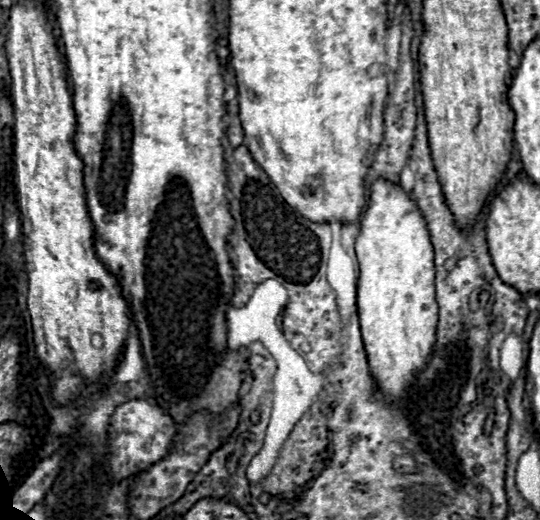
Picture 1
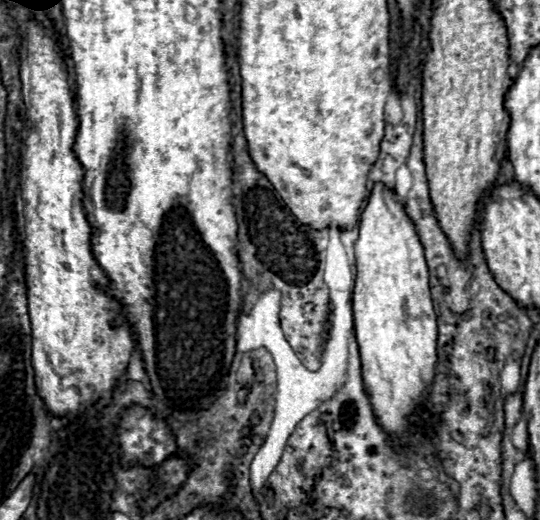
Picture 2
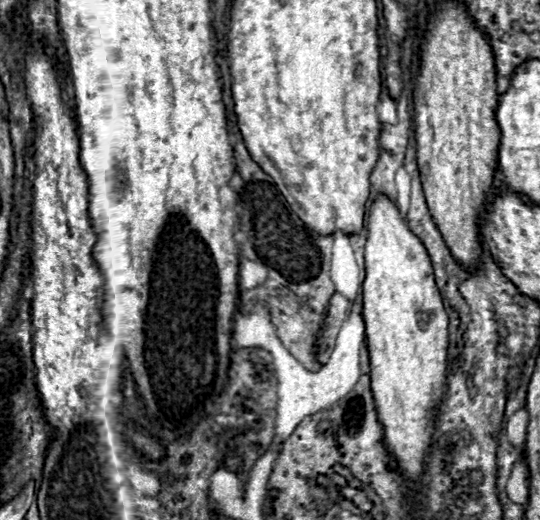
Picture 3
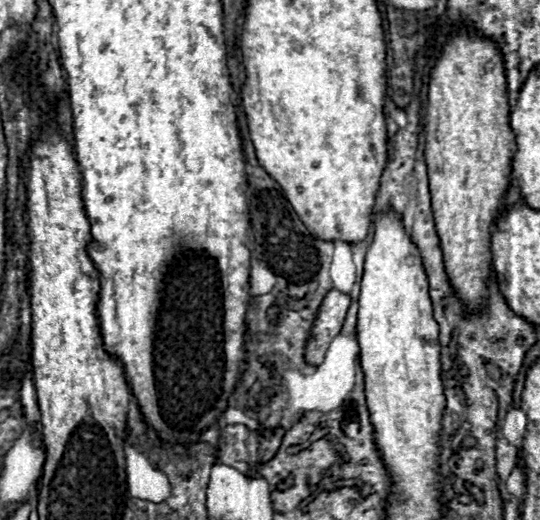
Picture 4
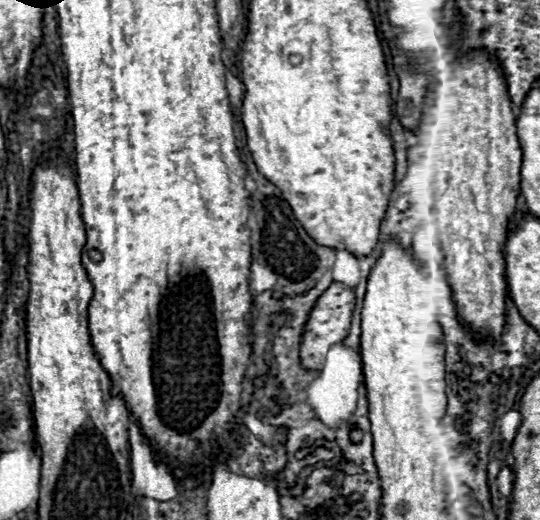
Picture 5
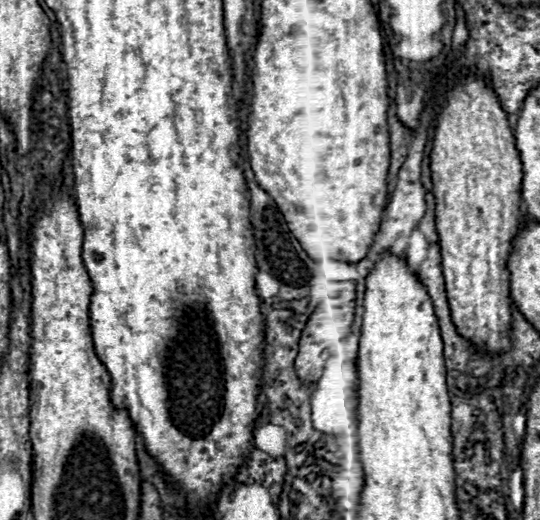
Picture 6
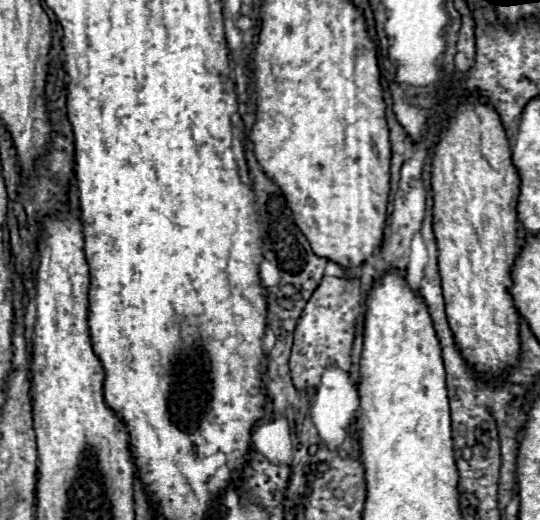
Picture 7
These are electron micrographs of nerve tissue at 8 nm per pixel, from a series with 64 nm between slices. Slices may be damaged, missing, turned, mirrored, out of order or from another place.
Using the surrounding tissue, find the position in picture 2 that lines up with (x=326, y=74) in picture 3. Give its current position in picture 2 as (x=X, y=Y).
(x=336, y=85)

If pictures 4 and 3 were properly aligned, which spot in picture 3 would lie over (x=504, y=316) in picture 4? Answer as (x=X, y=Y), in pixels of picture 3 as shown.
(x=513, y=301)

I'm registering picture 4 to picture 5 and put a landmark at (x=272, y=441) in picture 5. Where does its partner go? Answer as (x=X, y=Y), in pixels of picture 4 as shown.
(x=266, y=439)

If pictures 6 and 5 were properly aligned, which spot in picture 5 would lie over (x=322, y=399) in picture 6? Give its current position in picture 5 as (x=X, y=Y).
(x=327, y=398)

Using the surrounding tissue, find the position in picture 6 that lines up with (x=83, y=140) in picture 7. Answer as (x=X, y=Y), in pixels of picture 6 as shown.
(x=81, y=145)

